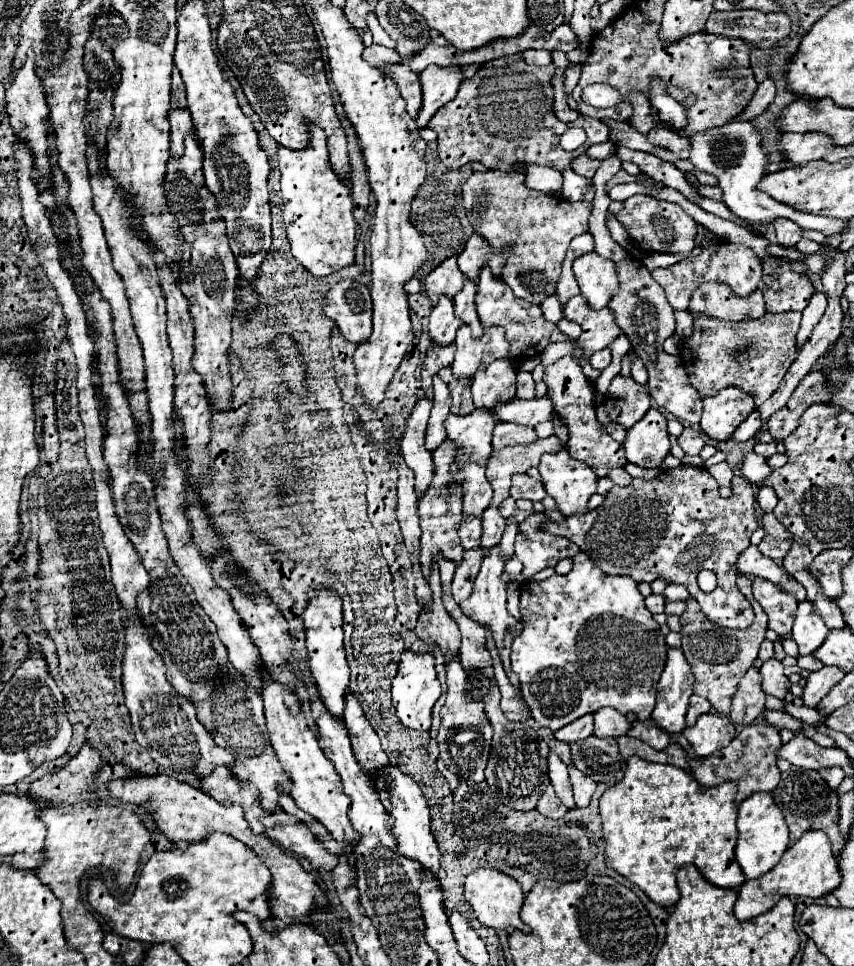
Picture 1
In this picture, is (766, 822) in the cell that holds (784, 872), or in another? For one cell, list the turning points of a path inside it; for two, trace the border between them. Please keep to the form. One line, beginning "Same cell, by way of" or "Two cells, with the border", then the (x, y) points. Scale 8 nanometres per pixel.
Two cells, with the border (747, 879), (753, 880), (770, 872), (772, 868), (778, 865), (784, 852), (789, 847)

